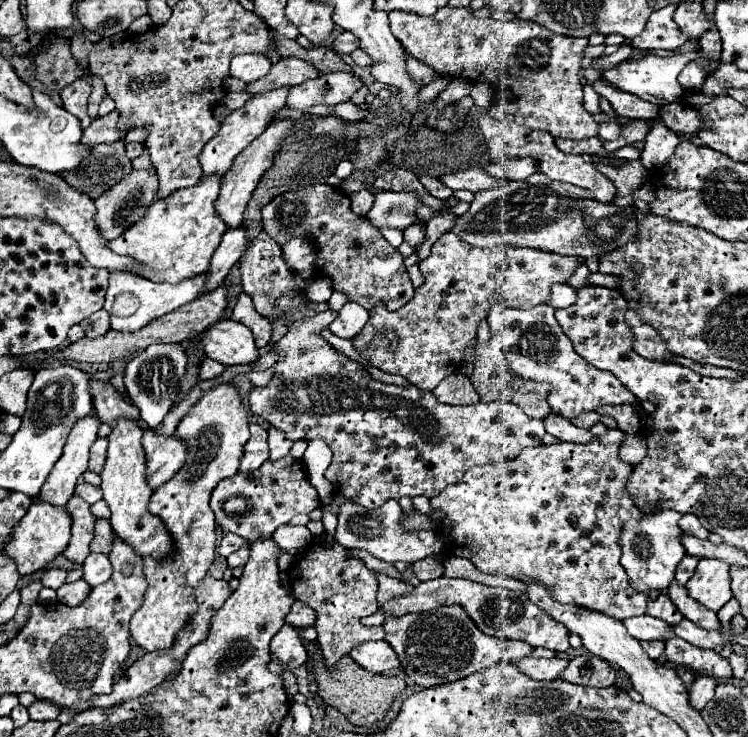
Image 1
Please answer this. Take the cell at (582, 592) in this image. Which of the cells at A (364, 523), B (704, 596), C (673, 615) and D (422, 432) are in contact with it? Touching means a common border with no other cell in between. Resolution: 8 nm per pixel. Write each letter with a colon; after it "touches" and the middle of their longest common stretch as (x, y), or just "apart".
A: touches (422, 529)
B: apart
C: touches (645, 605)
D: touches (486, 464)

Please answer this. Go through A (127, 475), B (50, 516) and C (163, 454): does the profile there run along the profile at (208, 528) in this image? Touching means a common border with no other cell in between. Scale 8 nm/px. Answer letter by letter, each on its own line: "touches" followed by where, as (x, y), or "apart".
A: touches (165, 528)
B: apart
C: touches (183, 463)

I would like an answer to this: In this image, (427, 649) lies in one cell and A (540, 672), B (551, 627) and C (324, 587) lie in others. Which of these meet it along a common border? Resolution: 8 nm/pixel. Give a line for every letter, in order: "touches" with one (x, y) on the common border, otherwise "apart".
A: touches (520, 658)
B: touches (469, 618)
C: touches (384, 631)

